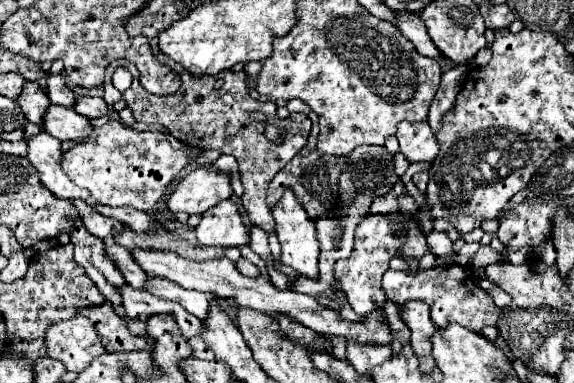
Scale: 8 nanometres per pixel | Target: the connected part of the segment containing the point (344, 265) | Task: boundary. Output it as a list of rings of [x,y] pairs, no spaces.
[[[368,215],[356,227],[356,239],[352,247],[352,255],[344,261],[336,261],[334,273],[342,285],[342,291],[348,297],[348,303],[358,315],[368,315],[376,309],[384,307],[386,293],[382,289],[382,275],[388,269],[388,261],[392,257],[416,259],[420,261],[426,253],[426,237],[416,221],[416,217],[408,217],[408,227],[400,221],[388,221],[384,215]]]

